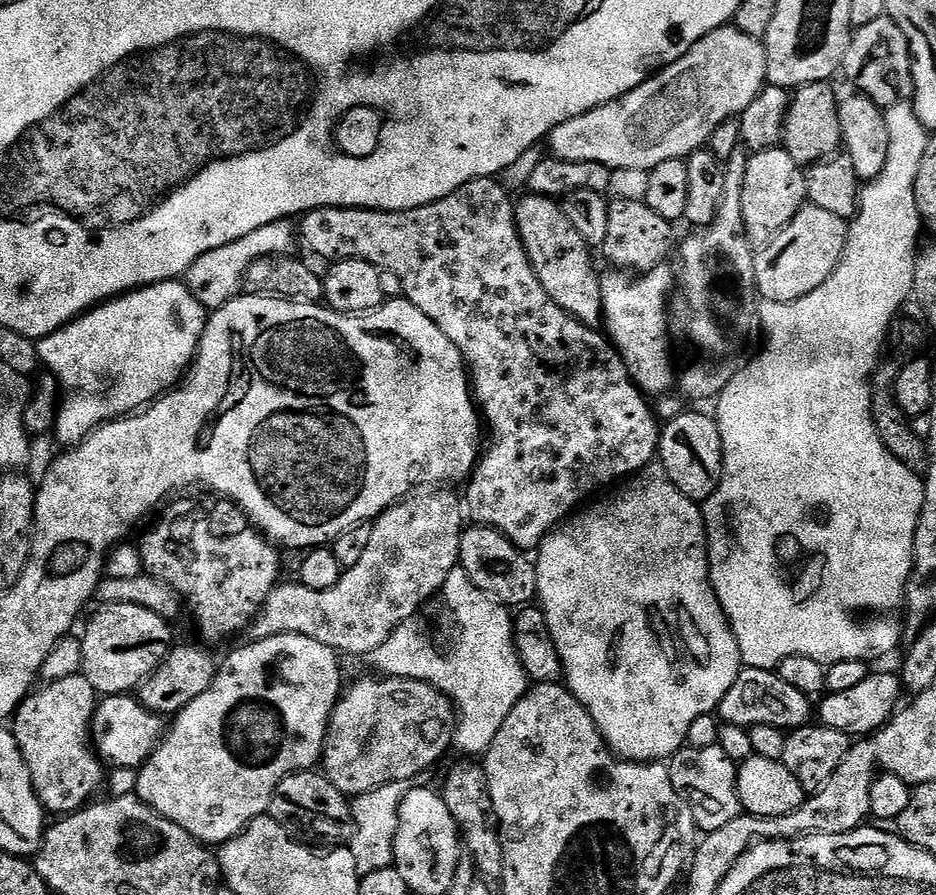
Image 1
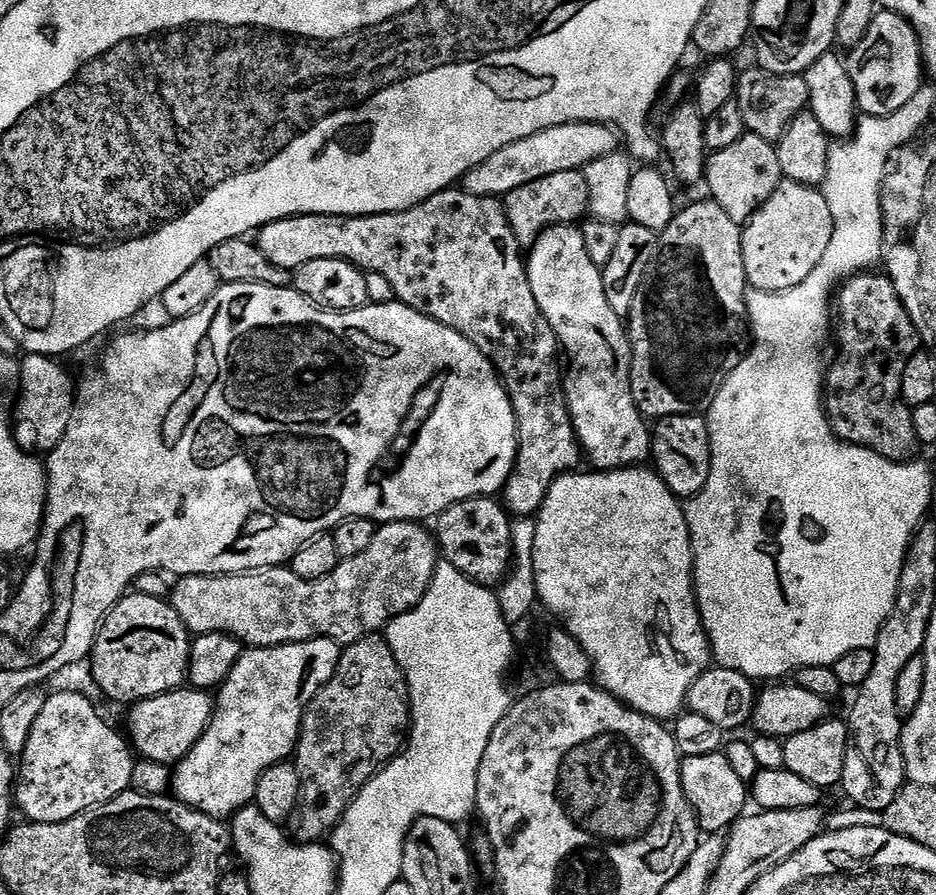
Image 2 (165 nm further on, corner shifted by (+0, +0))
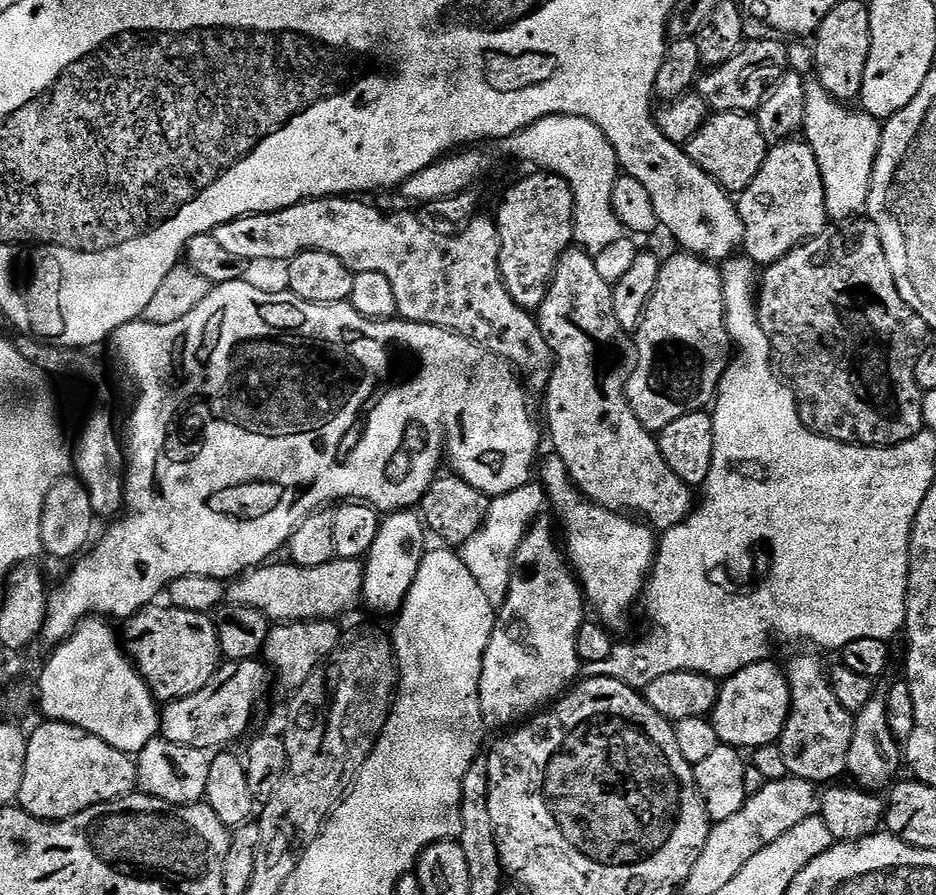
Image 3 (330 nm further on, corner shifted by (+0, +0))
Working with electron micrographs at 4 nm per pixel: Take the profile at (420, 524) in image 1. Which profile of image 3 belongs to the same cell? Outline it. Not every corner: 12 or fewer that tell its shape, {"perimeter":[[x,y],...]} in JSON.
{"perimeter":[[268,562],[233,579],[231,603],[270,622],[336,620],[364,564]]}

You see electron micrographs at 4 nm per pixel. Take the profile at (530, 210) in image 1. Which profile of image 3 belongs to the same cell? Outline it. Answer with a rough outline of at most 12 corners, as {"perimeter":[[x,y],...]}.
{"perimeter":[[569,246],[538,309],[555,455],[593,504],[653,529],[693,489],[612,376],[612,285]]}

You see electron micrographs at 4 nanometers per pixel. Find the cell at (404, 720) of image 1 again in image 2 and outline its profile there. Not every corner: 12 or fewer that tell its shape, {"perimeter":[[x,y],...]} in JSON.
{"perimeter":[[387,639],[347,645],[304,711],[295,839],[323,841],[404,751]]}

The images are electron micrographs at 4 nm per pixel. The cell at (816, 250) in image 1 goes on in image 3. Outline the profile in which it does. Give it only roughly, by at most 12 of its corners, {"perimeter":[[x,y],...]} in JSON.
{"perimeter":[[800,138],[769,147],[738,207],[743,255],[780,260],[830,223]]}

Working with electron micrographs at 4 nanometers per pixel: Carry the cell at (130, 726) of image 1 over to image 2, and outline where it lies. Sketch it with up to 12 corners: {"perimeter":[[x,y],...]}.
{"perimeter":[[191,686],[131,705],[139,759],[175,766],[212,721]]}

